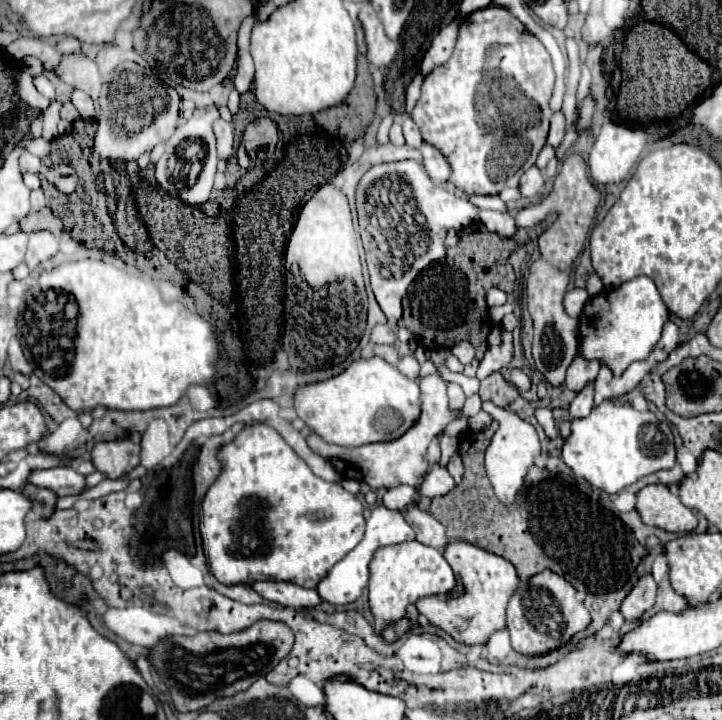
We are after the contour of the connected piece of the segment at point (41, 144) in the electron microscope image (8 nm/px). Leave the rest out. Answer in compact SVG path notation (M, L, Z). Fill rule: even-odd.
M43 137L28 141L26 149L35 153L39 158L47 156L50 152L50 141L45 140Z

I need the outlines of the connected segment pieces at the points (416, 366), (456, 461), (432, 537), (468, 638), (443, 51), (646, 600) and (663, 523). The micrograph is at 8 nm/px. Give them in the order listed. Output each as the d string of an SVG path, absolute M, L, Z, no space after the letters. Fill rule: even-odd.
M406 356L398 362L396 366L404 376L408 376L410 380L418 380L420 378L420 362L414 356Z
M458 452L450 458L450 462L448 462L448 472L450 472L450 476L456 480L456 484L462 480L464 466L462 466L462 458L460 458L460 454L458 454Z
M406 506L402 514L408 520L408 524L412 524L418 542L438 550L442 550L450 542L450 538L446 536L446 528L434 516L418 510L416 506Z
M450 542L444 548L444 558L460 578L464 590L452 596L422 598L416 604L418 612L432 626L448 632L458 644L486 644L494 632L506 628L506 604L512 598L512 592L516 592L516 584L520 582L518 572L508 560L468 542Z
M458 16L454 22L450 22L448 26L444 26L444 28L436 34L436 38L432 40L430 50L426 52L426 56L424 56L424 60L422 60L420 72L422 72L424 76L428 76L428 74L430 74L434 68L438 68L440 64L446 64L446 62L448 62L448 58L450 58L450 54L452 54L452 50L454 50L454 42L456 42L460 24L462 24L462 18Z
M650 574L638 580L638 584L632 588L628 598L620 606L620 614L624 616L626 622L640 622L642 620L642 616L654 606L656 588L658 586Z
M652 484L638 492L636 510L644 524L666 532L686 534L698 526L694 510L686 508L680 498L664 484Z

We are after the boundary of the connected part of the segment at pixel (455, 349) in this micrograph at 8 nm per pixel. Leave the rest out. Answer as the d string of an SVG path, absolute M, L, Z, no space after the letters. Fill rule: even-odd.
M460 342L456 346L452 346L452 354L462 362L462 364L470 364L474 360L474 348L468 342Z

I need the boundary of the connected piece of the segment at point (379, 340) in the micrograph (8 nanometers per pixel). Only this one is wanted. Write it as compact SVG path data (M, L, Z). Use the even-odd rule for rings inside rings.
M378 324L374 330L372 330L372 336L370 336L372 342L376 344L394 344L396 342L396 334L390 326L386 324Z

